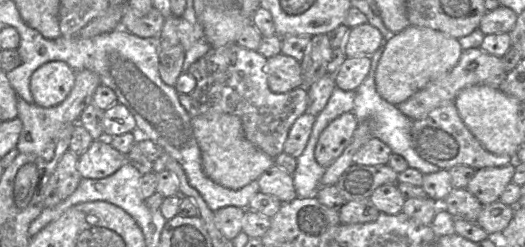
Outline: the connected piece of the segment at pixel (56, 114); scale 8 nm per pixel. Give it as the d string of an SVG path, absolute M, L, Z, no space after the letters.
M85 69L76 72L75 83L69 95L63 102L54 107L43 108L17 97L17 118L22 122L22 131L16 146L19 153L32 153L46 161L51 160L59 133L68 125L78 123L83 110L92 103L94 92L99 86L101 83L98 75Z

